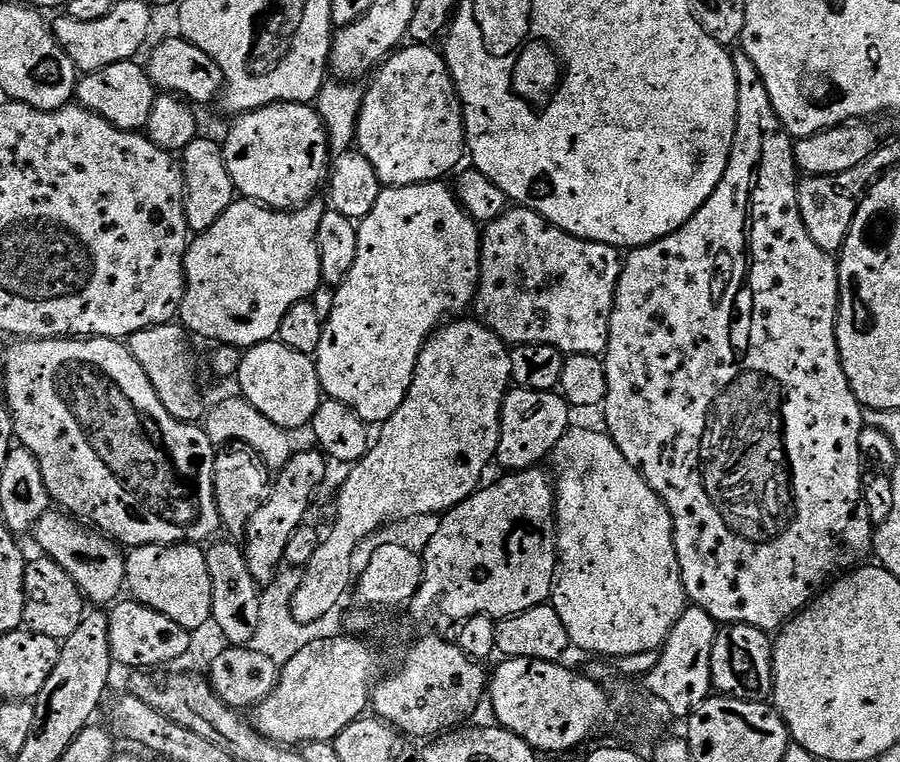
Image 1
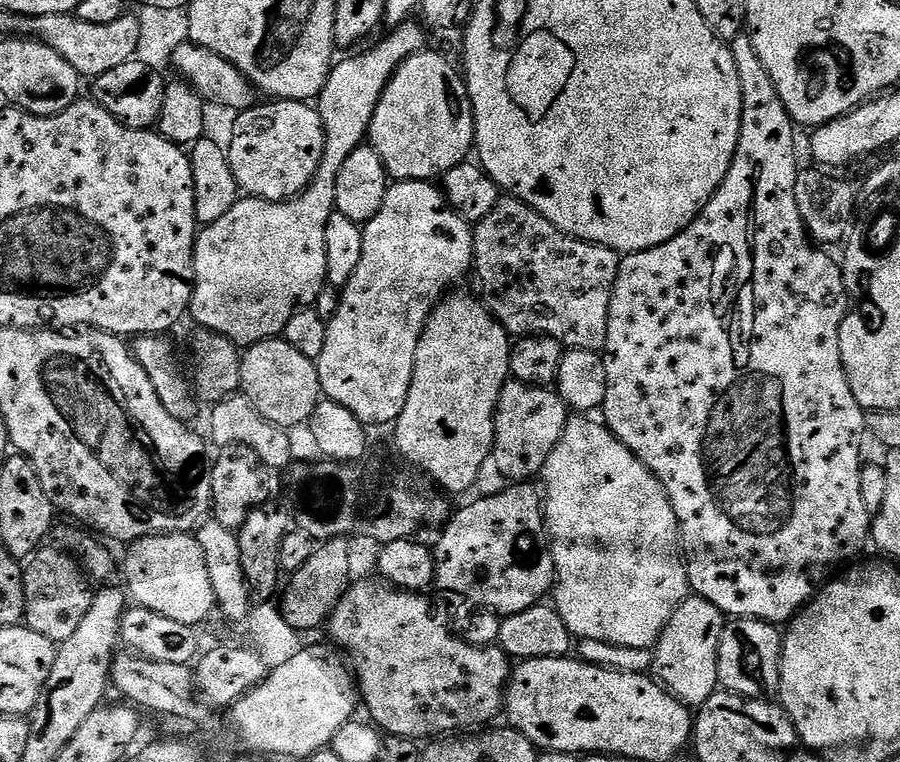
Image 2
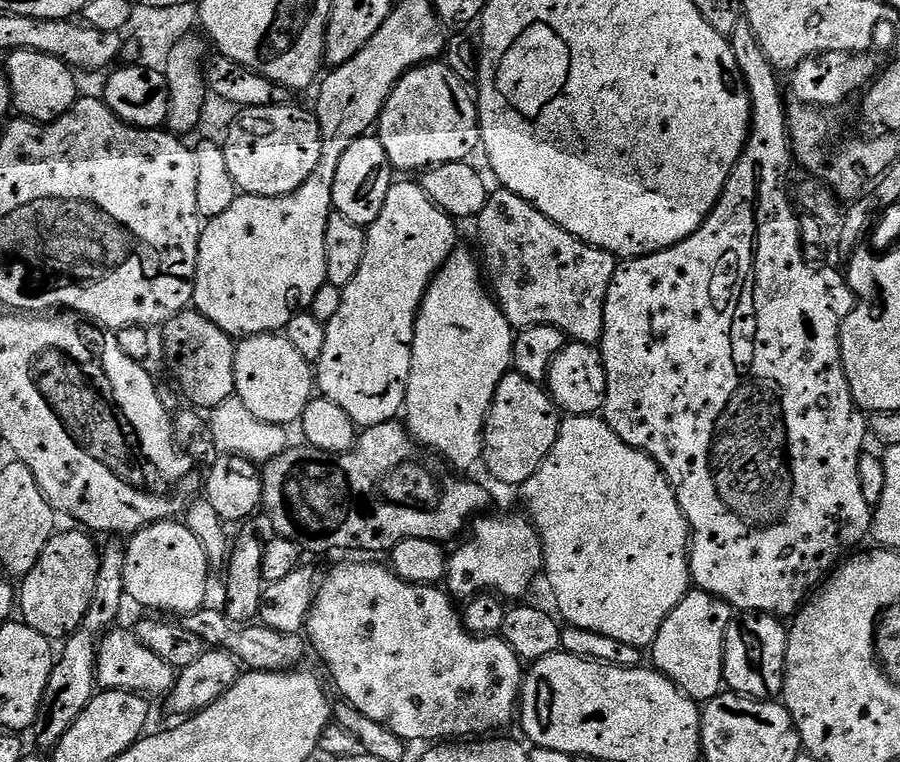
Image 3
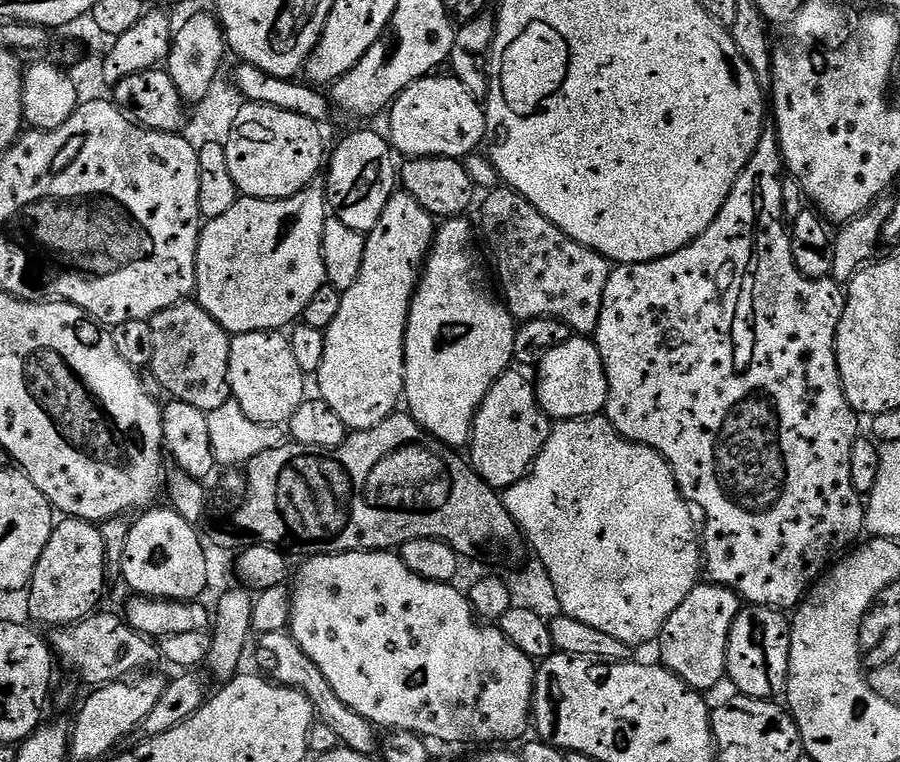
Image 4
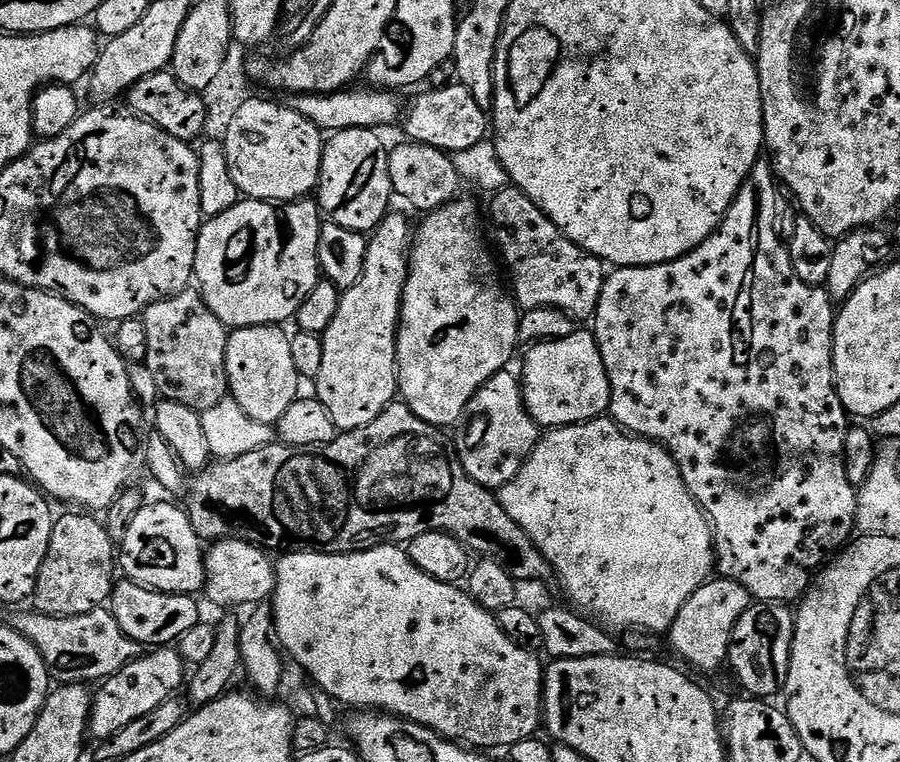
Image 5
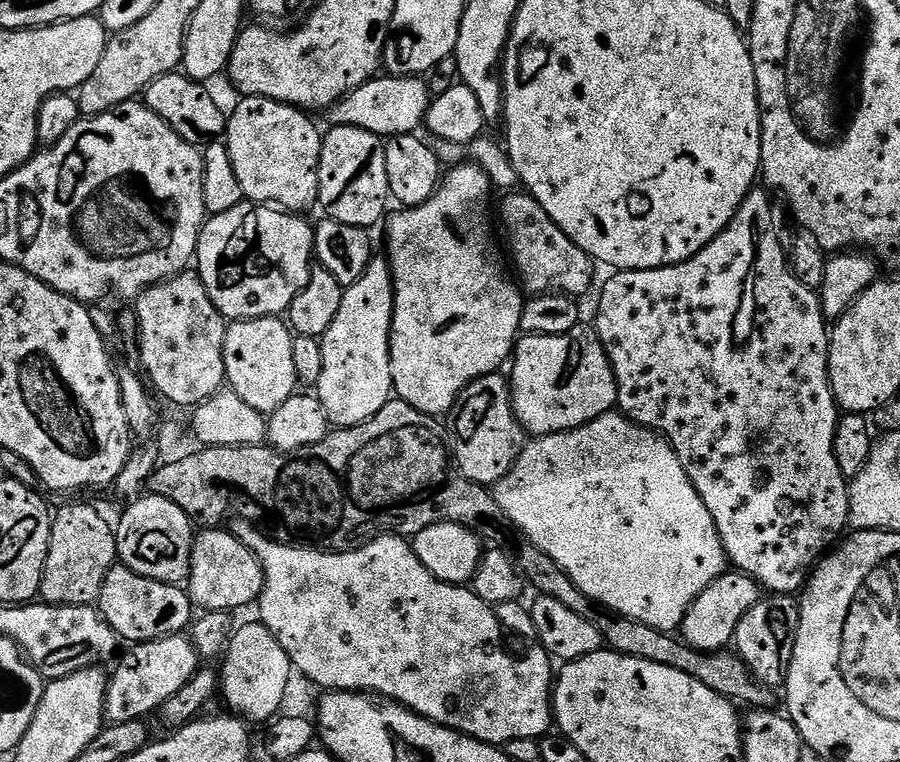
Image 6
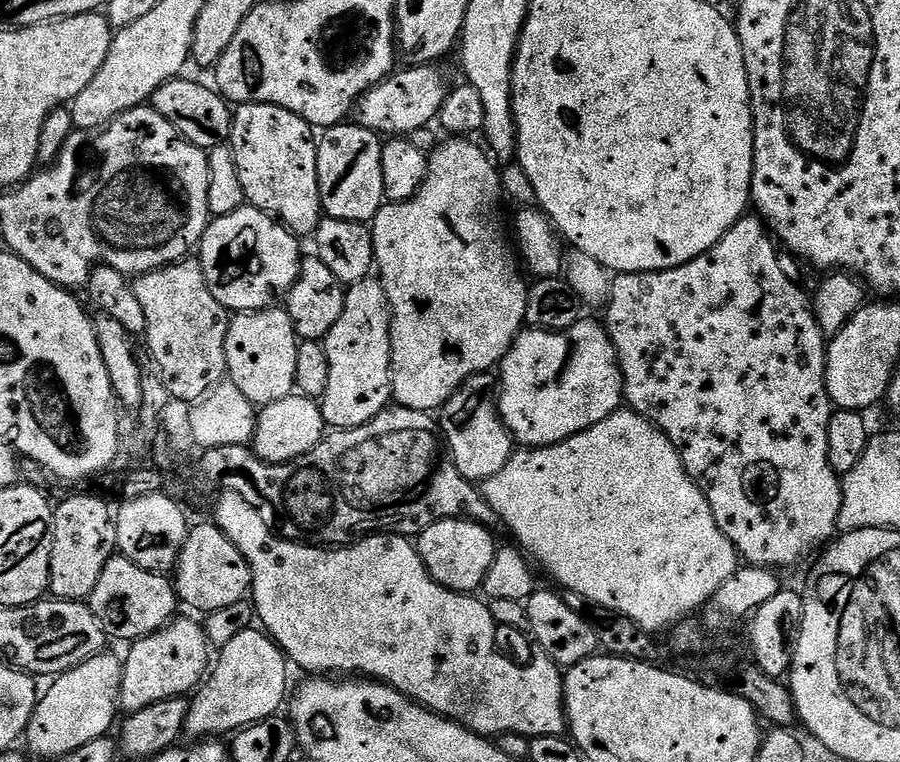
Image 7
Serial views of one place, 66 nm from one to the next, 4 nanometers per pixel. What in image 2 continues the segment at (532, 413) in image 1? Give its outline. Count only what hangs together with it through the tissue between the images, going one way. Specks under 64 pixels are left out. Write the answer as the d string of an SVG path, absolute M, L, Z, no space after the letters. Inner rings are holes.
M509 379L496 407L491 463L496 463L497 470L508 482L528 482L539 477L543 473L546 458L550 458L554 446L558 446L569 419L570 409L559 391L551 387L535 388Z

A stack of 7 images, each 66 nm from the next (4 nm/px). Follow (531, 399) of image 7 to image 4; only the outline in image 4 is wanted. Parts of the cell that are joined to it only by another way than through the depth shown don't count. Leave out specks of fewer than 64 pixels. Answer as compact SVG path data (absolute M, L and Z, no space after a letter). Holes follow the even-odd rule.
M573 338L562 346L554 346L540 360L540 373L534 376L536 397L542 410L553 421L579 420L603 413L608 406L608 383L602 358L595 343L588 338Z

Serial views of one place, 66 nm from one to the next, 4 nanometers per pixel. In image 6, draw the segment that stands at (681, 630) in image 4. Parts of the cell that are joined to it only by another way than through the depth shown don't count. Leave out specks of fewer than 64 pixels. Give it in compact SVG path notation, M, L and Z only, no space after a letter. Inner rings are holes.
M725 570L721 576L688 607L688 613L682 625L682 639L685 644L699 652L719 652L727 649L736 639L738 622L754 605L762 599L762 589L754 578L745 572Z

